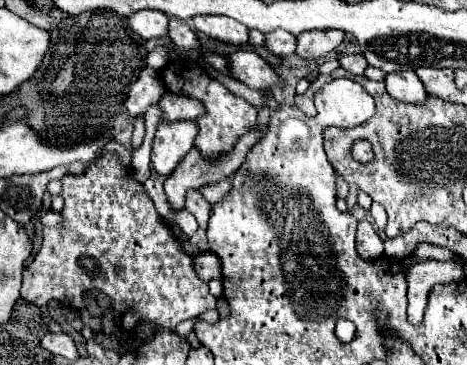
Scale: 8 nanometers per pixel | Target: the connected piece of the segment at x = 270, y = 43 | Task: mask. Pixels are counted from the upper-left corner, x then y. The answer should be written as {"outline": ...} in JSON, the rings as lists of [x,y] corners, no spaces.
{"outline":[[[278,29],[278,31],[270,31],[270,33],[264,33],[264,47],[274,53],[274,55],[292,55],[294,49],[296,49],[296,37],[286,33],[284,29]]]}

